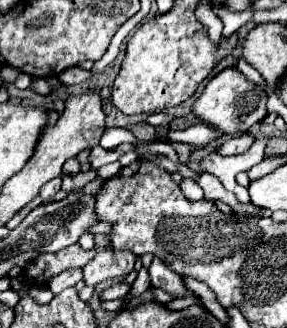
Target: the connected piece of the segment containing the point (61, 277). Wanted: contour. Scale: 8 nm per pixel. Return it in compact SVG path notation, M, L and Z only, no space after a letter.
M79 267L71 269L71 271L63 271L63 273L55 275L55 279L51 279L49 289L53 291L53 295L59 295L63 289L77 285L81 279L83 279L83 271Z

